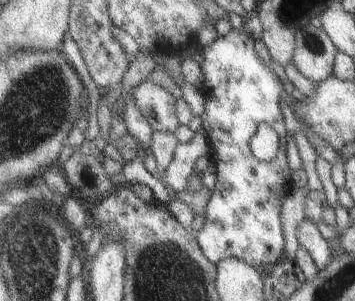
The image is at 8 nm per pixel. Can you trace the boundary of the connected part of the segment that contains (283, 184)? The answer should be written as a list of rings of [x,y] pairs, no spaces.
[[[230,30],[224,37],[216,38],[206,46],[200,46],[199,54],[203,62],[199,66],[203,73],[201,92],[204,97],[203,113],[200,115],[200,127],[205,130],[209,145],[209,155],[215,164],[218,175],[213,190],[210,191],[204,207],[203,225],[197,230],[196,242],[203,254],[212,264],[221,258],[237,258],[249,265],[267,268],[284,256],[283,235],[279,222],[280,205],[288,194],[291,185],[289,168],[285,164],[285,149],[278,149],[275,161],[263,161],[253,157],[248,148],[249,138],[261,122],[268,123],[283,140],[285,130],[278,102],[283,93],[281,84],[275,75],[269,72],[253,51],[254,41],[240,30]]]

